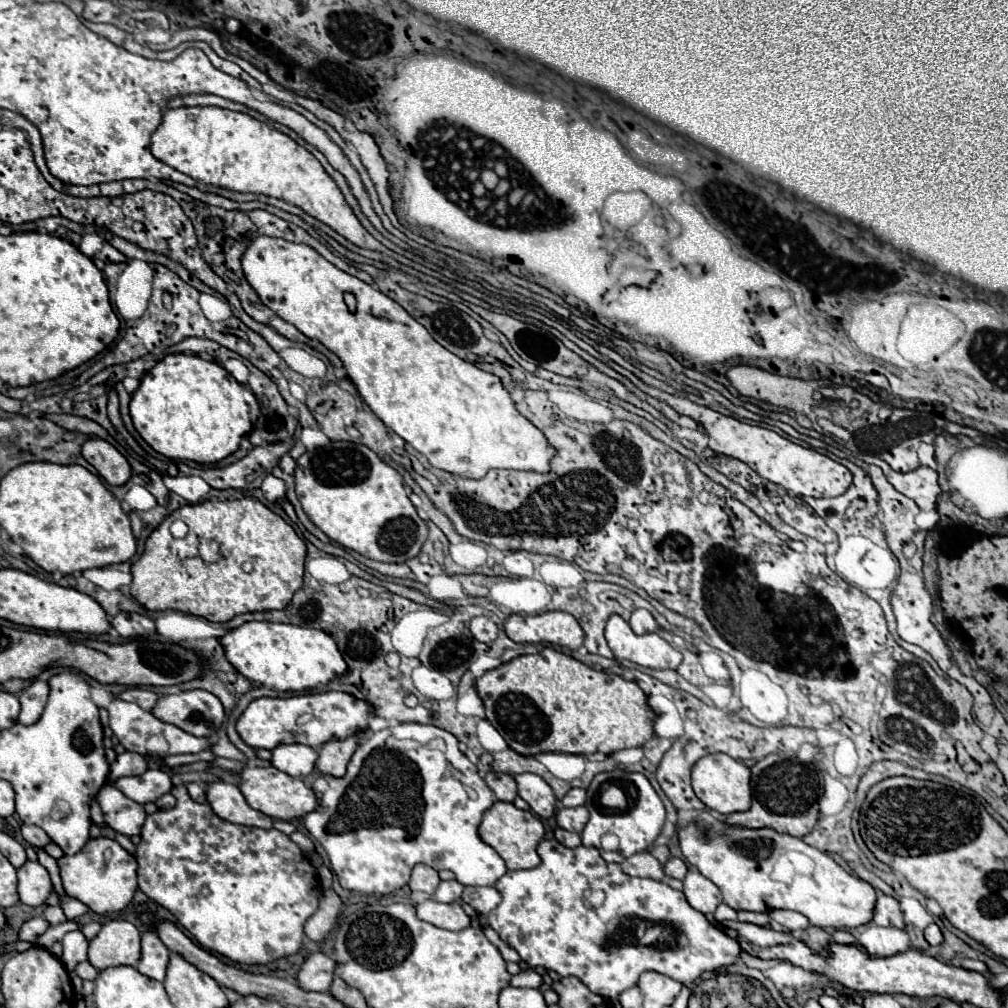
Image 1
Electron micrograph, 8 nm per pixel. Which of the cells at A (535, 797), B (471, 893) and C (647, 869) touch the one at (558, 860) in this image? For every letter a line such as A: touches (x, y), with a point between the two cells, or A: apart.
A: apart
B: touches (499, 902)
C: touches (639, 876)

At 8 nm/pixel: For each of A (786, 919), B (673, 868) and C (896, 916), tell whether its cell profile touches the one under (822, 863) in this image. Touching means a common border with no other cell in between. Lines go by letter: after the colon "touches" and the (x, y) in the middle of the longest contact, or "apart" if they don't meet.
A: touches (792, 910)
B: touches (684, 860)
C: touches (875, 906)

